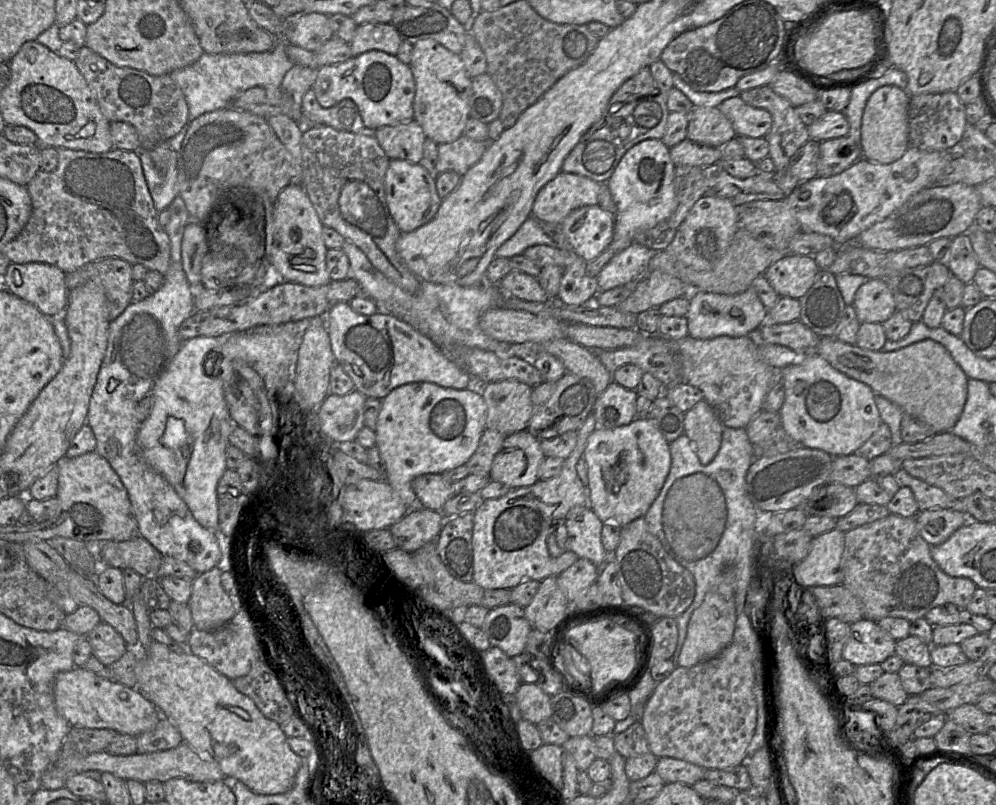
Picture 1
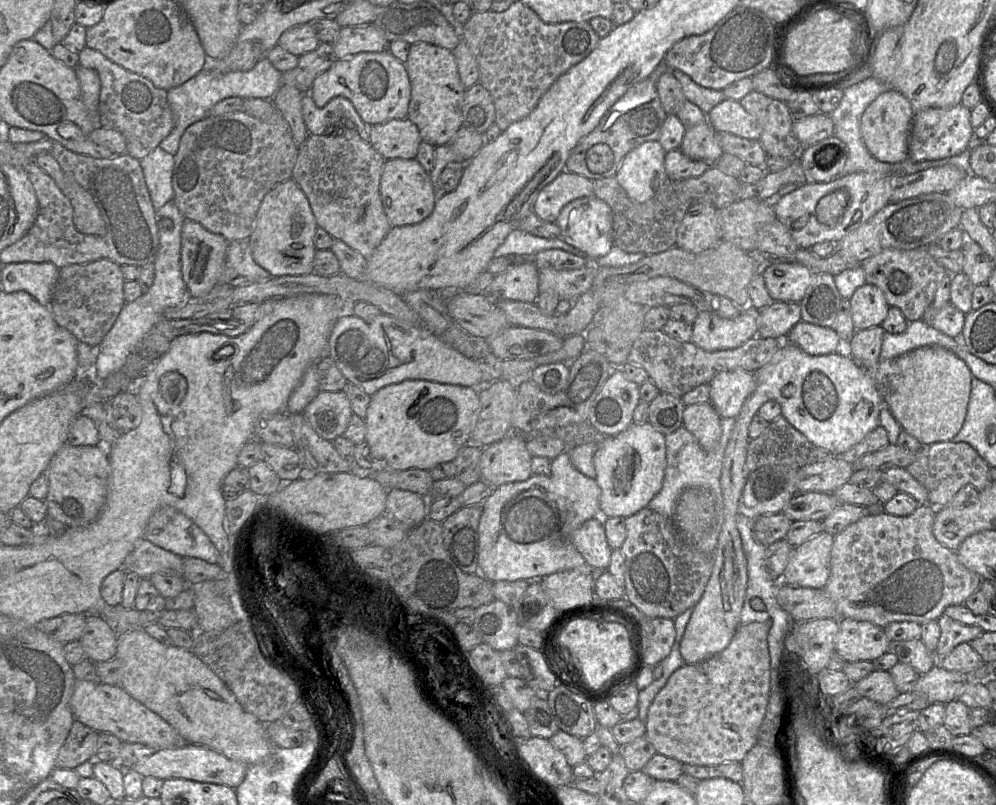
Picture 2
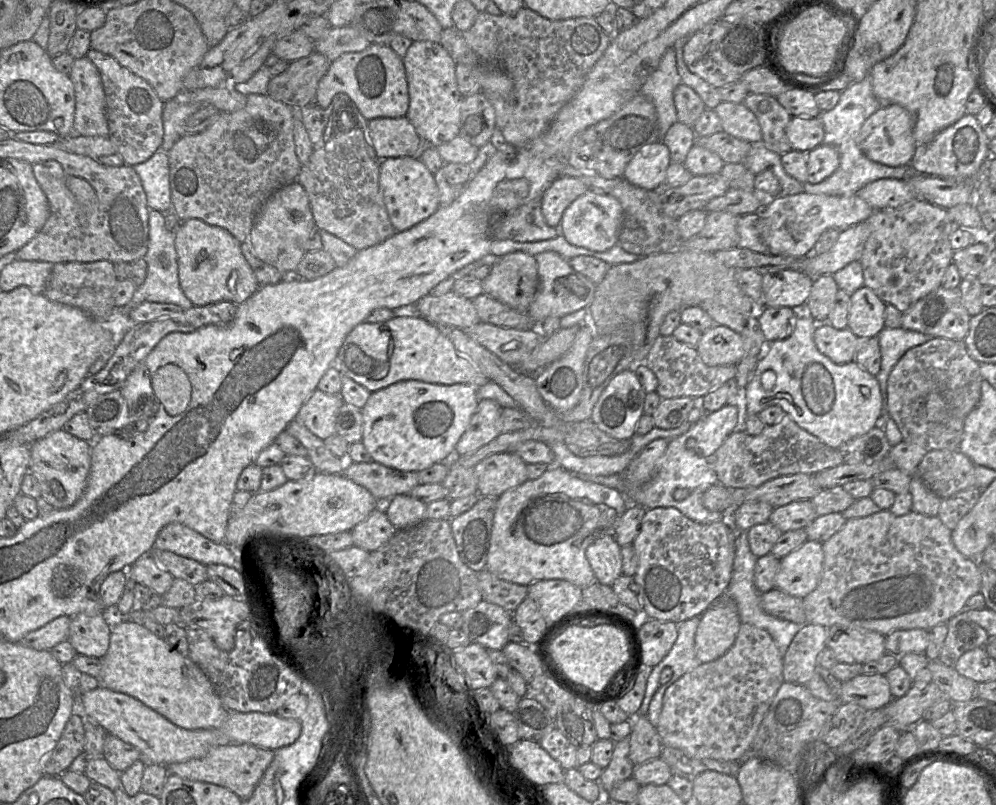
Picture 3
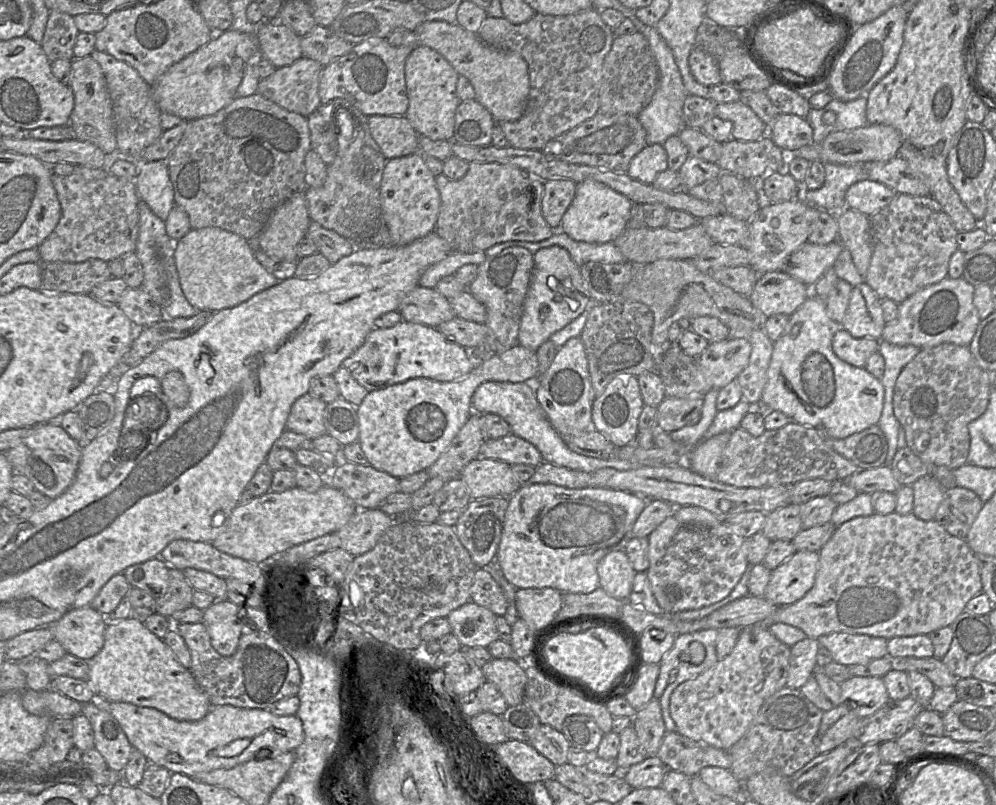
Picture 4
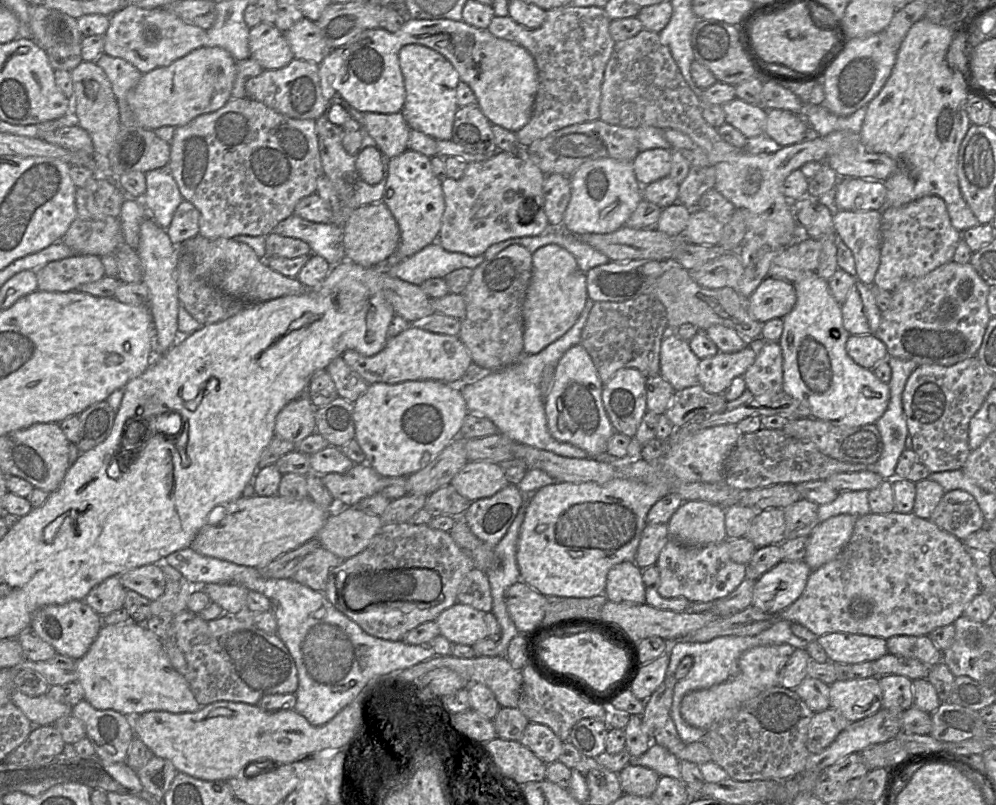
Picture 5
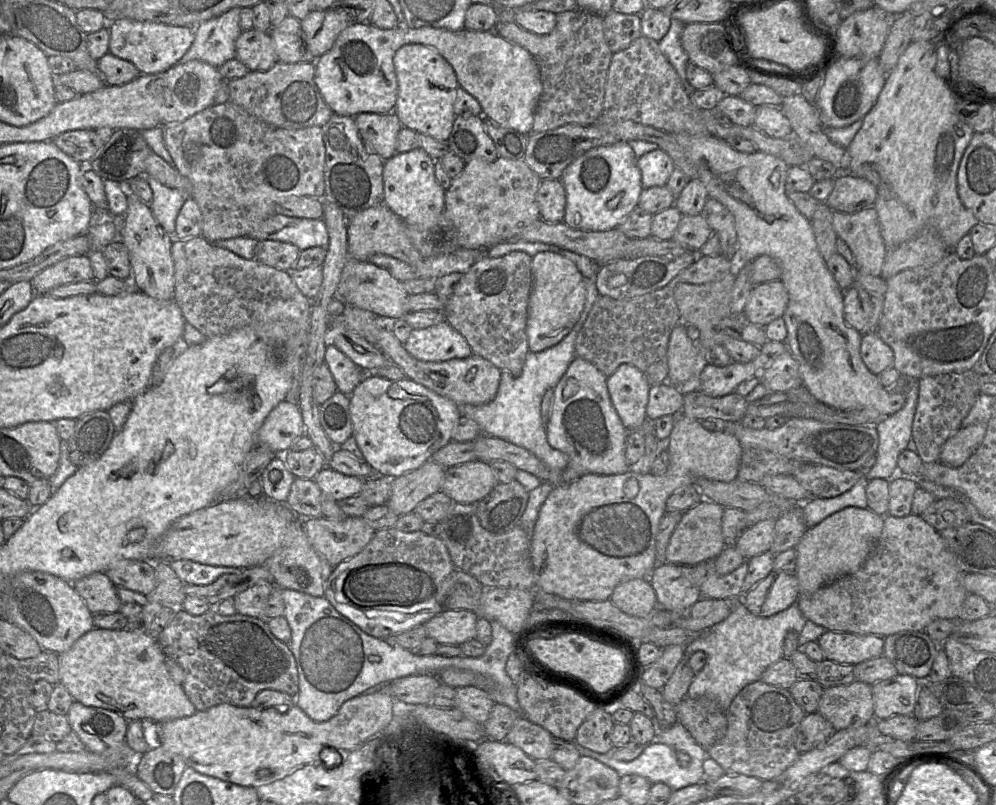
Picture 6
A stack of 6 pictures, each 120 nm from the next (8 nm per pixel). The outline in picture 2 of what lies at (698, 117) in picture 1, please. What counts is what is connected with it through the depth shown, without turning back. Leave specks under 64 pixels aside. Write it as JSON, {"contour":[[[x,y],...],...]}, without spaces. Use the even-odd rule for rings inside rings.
{"contour":[[[708,121],[687,127],[680,150],[688,158],[704,161],[710,166],[714,166],[723,154],[717,142],[717,132]]]}

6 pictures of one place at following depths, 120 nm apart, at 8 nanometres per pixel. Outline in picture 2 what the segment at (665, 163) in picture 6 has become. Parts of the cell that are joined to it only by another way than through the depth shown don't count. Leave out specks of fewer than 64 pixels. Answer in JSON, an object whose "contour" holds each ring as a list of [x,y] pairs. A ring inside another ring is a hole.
{"contour":[[[658,140],[646,141],[629,151],[615,175],[635,202],[652,199],[669,180],[665,170],[666,151]]]}

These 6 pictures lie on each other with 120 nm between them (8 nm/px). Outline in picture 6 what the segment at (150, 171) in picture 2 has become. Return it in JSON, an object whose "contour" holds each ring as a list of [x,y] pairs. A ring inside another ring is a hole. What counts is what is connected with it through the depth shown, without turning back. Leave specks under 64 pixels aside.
{"contour":[[[145,175],[143,178],[147,181],[153,193],[151,202],[146,204],[149,204],[153,217],[164,231],[173,236],[177,215],[187,197],[176,189],[161,184],[152,176]]]}

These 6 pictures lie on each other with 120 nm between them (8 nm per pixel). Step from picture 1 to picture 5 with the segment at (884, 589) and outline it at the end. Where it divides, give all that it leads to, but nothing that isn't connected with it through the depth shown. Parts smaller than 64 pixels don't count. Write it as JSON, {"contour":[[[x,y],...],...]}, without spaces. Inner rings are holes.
{"contour":[[[870,512],[857,518],[851,538],[838,556],[811,571],[802,595],[789,607],[779,613],[765,613],[750,606],[730,616],[717,618],[677,641],[701,643],[721,636],[755,636],[779,620],[805,626],[817,636],[835,632],[864,634],[885,640],[892,636],[922,636],[938,627],[953,624],[980,591],[976,568],[961,540],[912,512]]]}

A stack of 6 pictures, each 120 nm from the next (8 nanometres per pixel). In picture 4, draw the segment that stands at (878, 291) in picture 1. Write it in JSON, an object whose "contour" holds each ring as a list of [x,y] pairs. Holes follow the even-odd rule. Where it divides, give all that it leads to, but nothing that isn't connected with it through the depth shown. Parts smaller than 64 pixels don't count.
{"contour":[[[865,282],[853,286],[844,319],[839,326],[855,338],[881,340],[885,325],[879,296]]]}

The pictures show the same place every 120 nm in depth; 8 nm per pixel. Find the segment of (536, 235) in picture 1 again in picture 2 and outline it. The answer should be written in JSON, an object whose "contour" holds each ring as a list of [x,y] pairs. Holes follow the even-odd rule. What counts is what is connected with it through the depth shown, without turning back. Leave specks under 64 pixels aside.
{"contour":[[[515,228],[513,231],[511,231],[504,242],[495,250],[494,258],[532,258],[538,252],[547,249],[560,249],[575,255],[588,258],[584,252],[569,245],[561,237],[542,238],[524,232],[519,228]]]}

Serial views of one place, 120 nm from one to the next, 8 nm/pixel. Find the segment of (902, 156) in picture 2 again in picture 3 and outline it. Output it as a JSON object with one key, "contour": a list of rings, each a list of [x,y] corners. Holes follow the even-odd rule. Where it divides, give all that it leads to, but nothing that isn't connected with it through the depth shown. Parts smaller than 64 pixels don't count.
{"contour":[[[882,104],[862,124],[856,137],[856,144],[861,152],[874,162],[892,167],[909,165],[916,143],[908,112],[898,104]]]}

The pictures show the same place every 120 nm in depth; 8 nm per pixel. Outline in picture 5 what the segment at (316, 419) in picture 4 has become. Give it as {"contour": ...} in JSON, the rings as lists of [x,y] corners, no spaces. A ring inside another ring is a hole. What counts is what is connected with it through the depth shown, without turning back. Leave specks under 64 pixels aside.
{"contour":[[[301,395],[289,402],[277,415],[274,433],[276,438],[294,444],[316,432],[316,409],[308,396]]]}

